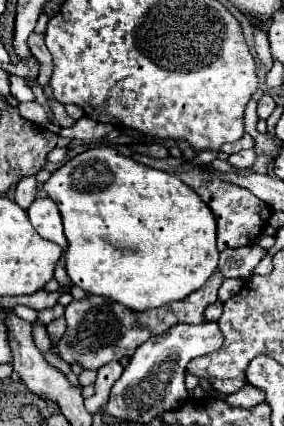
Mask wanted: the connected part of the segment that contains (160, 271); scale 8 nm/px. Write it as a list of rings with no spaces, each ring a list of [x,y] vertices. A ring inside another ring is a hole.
[[[111,146],[91,148],[71,158],[51,174],[43,190],[57,204],[63,218],[69,242],[65,252],[67,274],[71,282],[87,294],[113,298],[131,310],[159,308],[173,300],[183,300],[201,288],[217,268],[217,224],[213,212],[199,194],[177,176],[143,166]]]

